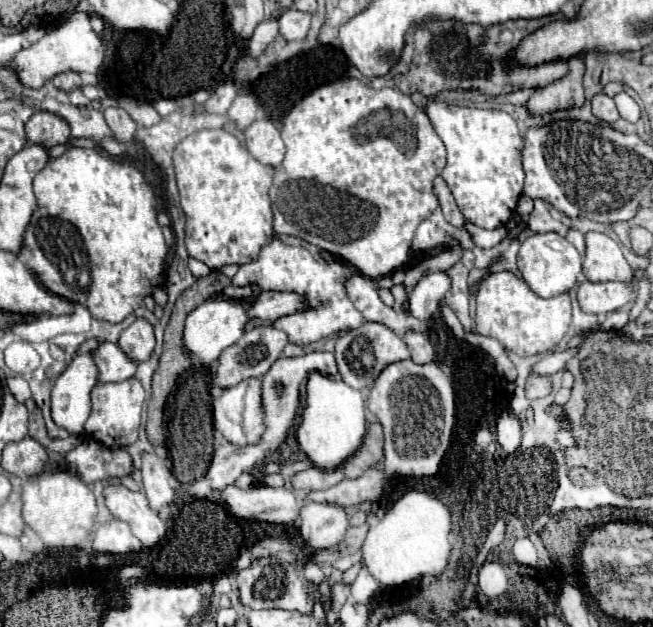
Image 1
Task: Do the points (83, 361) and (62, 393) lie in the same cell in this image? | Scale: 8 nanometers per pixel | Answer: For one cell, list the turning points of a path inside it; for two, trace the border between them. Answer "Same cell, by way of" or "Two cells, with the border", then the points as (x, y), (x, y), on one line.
Same cell, by way of (76, 380)

